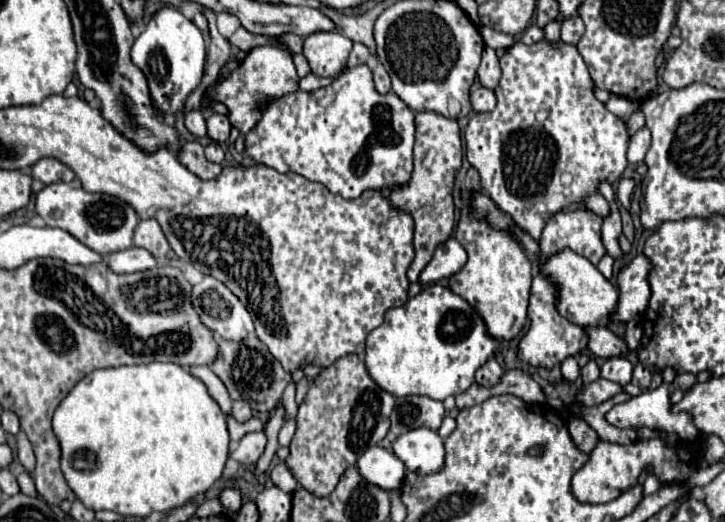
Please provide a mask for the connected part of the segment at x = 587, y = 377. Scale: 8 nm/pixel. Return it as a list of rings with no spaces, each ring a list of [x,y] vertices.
[[[591,360],[587,366],[583,366],[583,368],[581,368],[581,380],[583,380],[583,384],[587,386],[587,384],[595,382],[597,378],[599,378],[599,366]]]

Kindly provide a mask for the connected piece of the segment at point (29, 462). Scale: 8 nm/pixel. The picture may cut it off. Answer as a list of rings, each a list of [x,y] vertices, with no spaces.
[[[19,430],[19,434],[17,434],[17,450],[19,450],[19,462],[25,466],[27,472],[33,472],[35,454],[33,454],[31,442],[29,442],[29,438],[27,438],[27,434],[23,430]]]

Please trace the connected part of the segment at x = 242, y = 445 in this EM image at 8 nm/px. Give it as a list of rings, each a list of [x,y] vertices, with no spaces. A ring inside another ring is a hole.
[[[265,430],[259,432],[251,432],[247,436],[241,438],[235,454],[231,452],[231,458],[235,458],[241,464],[257,464],[257,460],[263,456],[267,446],[267,436]]]

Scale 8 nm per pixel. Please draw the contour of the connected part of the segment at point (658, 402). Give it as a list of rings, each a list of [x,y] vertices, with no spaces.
[[[665,368],[661,374],[663,376],[663,384],[655,390],[645,390],[641,396],[635,396],[631,398],[629,402],[623,402],[623,404],[615,404],[607,414],[605,414],[605,420],[617,428],[655,428],[655,430],[665,430],[669,434],[677,434],[679,440],[697,440],[699,438],[699,430],[695,428],[693,424],[693,416],[689,414],[671,414],[671,400],[669,400],[669,382],[673,382],[675,378],[675,370],[673,368]]]

